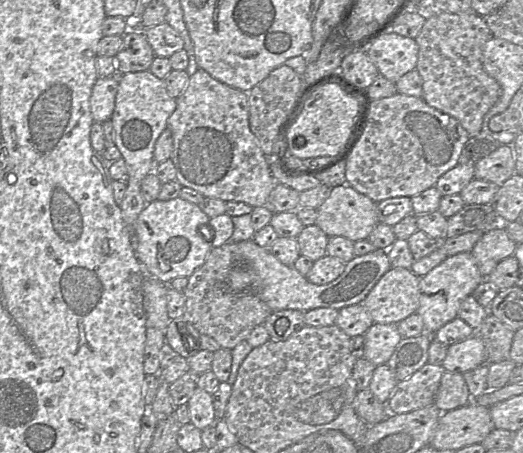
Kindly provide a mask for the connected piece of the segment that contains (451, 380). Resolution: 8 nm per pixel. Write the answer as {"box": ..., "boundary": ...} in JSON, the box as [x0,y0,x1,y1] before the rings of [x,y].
{"box":[434,371,471,412],"boundary":[[[446,371],[441,378],[434,405],[441,412],[447,412],[469,402],[471,395],[463,374]]]}

